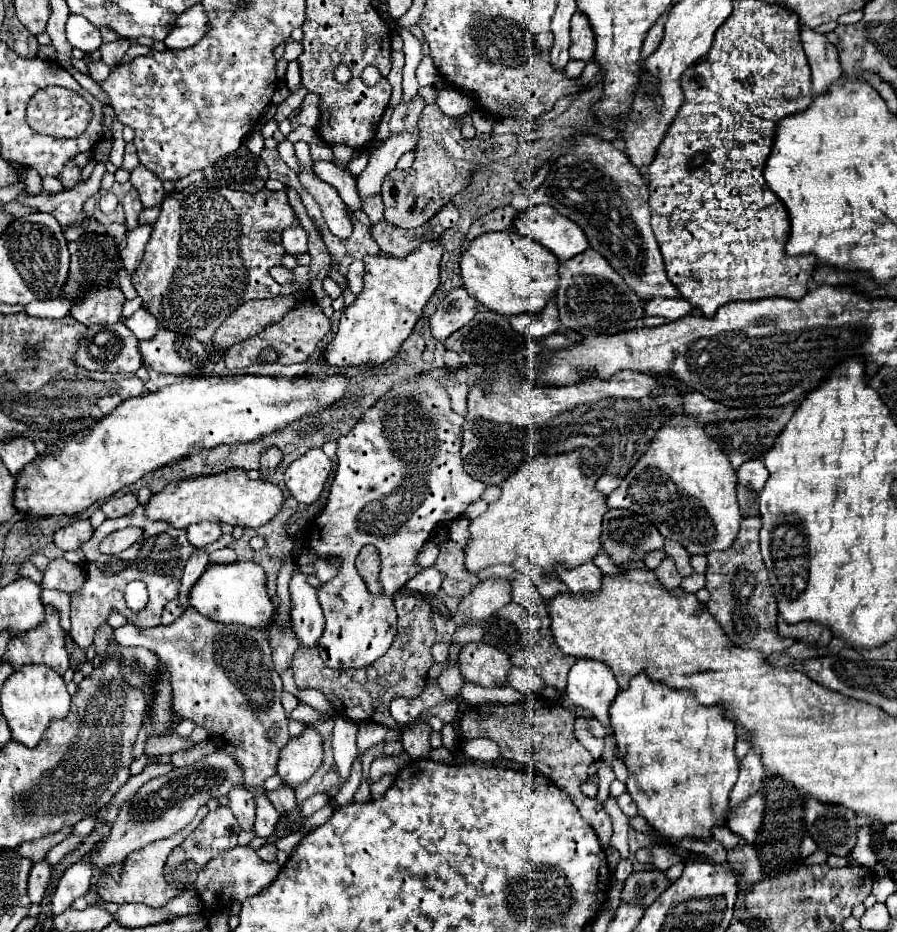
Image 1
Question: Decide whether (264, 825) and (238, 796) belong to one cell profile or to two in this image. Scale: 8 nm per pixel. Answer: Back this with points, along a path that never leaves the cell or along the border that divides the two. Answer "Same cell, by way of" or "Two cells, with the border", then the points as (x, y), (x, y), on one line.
Two cells, with the border (252, 831), (254, 820), (256, 817), (256, 805), (253, 799), (253, 795)

